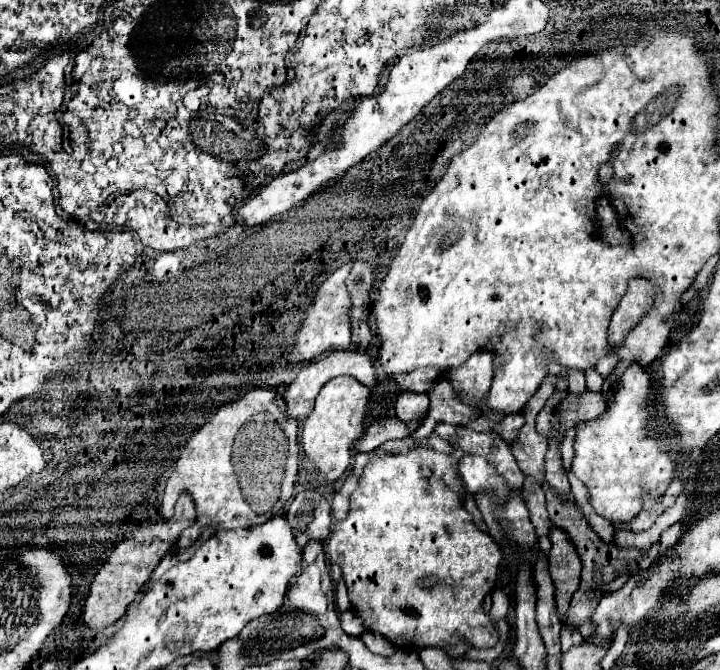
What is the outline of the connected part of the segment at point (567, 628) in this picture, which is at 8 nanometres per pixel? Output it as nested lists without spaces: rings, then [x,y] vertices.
[[[563,623],[563,629],[561,629],[561,647],[563,647],[563,653],[569,651],[571,647],[579,645],[583,641],[583,635],[577,631],[575,625],[571,623]]]

